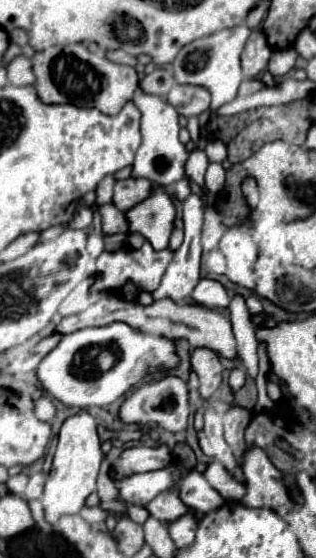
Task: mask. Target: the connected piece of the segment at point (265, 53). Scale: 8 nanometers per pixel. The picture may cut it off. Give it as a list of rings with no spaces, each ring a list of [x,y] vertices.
[[[255,28],[247,40],[247,46],[241,54],[241,68],[247,78],[257,78],[269,62],[271,56],[271,46],[267,46],[267,38],[261,28]]]

